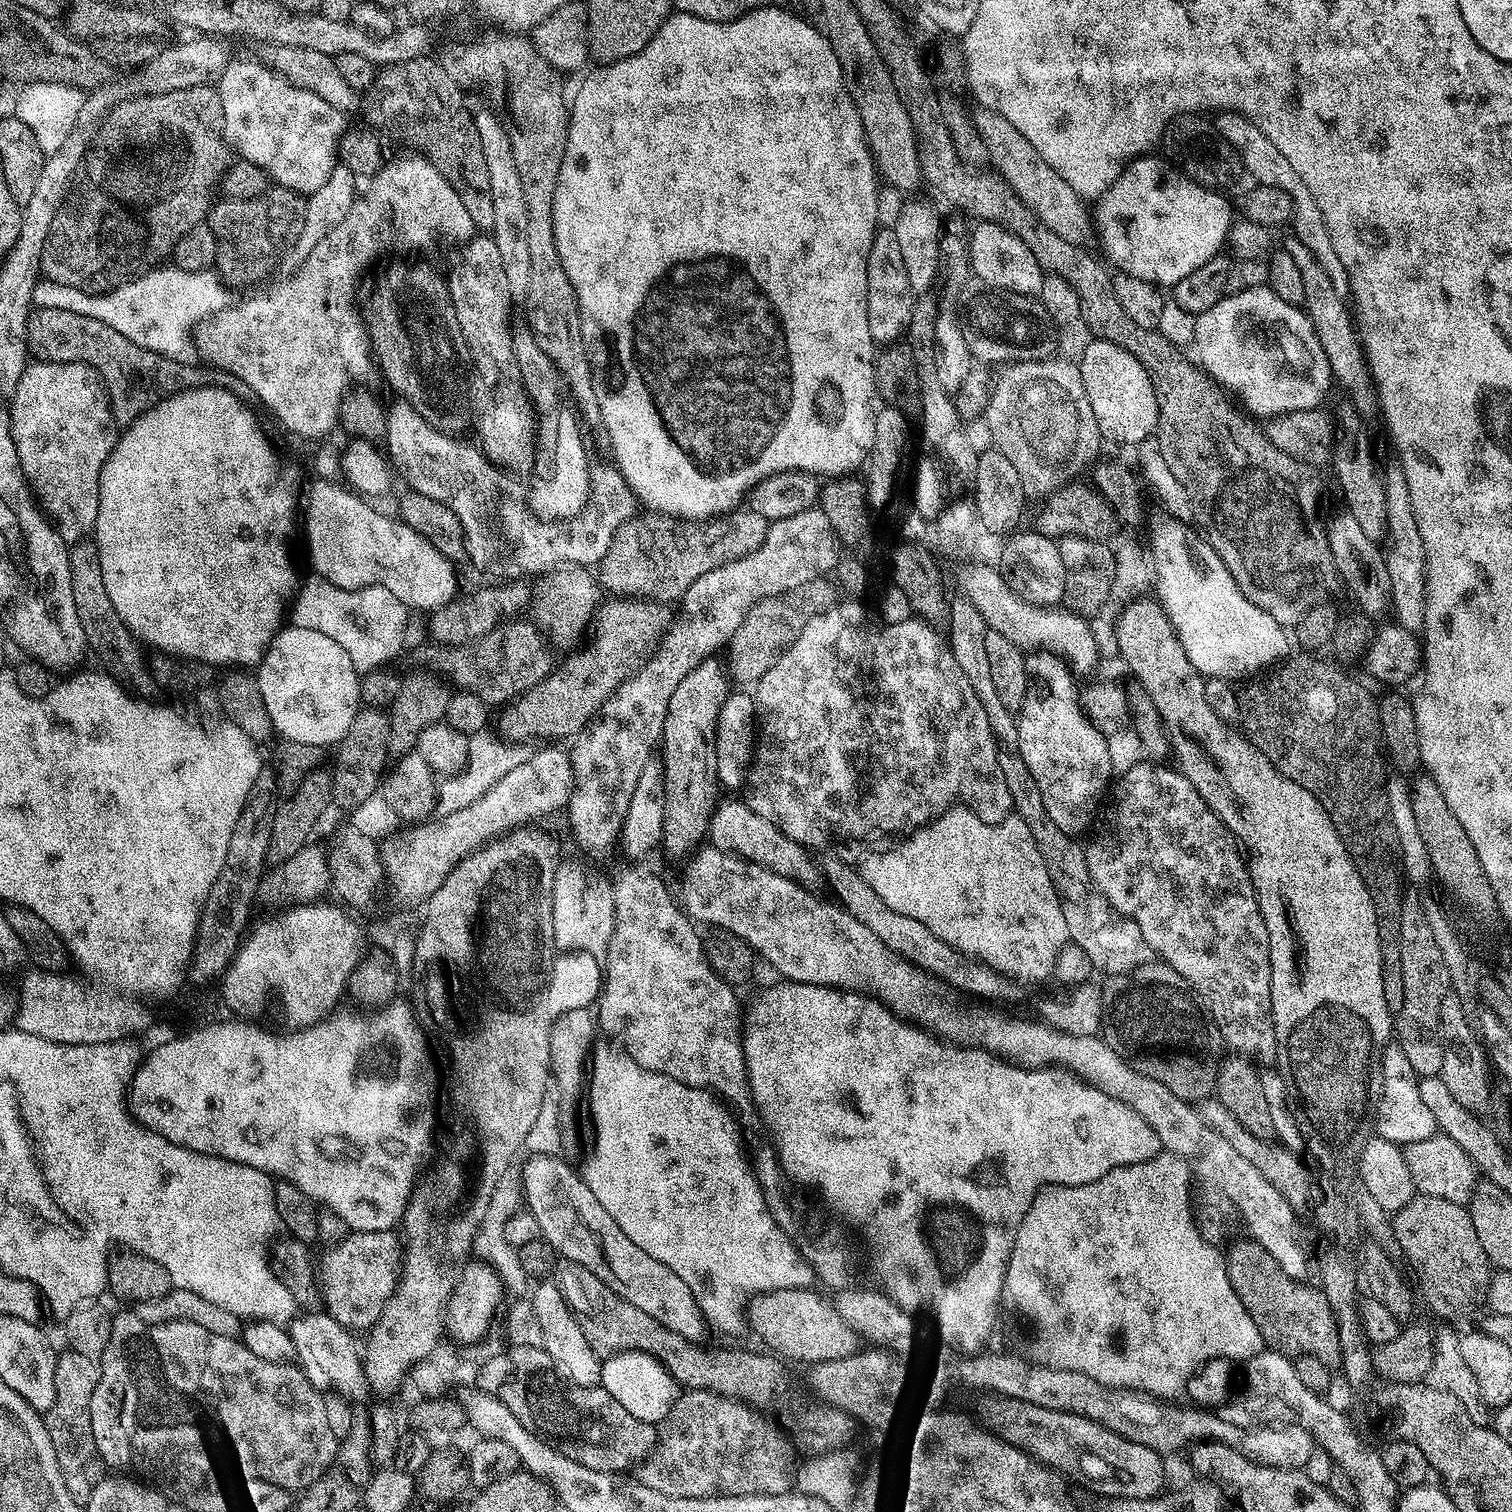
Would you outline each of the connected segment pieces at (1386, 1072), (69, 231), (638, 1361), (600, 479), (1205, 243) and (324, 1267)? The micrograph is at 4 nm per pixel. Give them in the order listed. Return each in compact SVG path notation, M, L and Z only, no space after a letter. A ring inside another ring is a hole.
M1398 1042L1388 1043L1382 1054L1380 1095L1374 1108L1375 1135L1401 1146L1437 1135L1434 1114L1430 1114L1430 1109L1422 1102L1422 1094L1418 1094L1419 1085L1420 1077L1417 1076L1414 1066L1410 1066L1402 1046Z
M210 84L190 86L186 89L186 100L192 100L190 108L178 110L172 124L190 140L168 140L160 150L152 146L152 140L116 142L116 148L110 148L104 146L103 130L97 130L68 196L58 214L54 214L54 222L50 222L50 234L46 234L46 246L42 246L40 270L43 279L93 294L110 292L167 261L178 238L182 238L186 230L194 230L194 226L205 223L220 177L230 163L230 145L224 138L219 91Z
M623 1350L613 1353L602 1363L599 1387L605 1388L636 1420L657 1425L667 1421L668 1412L680 1397L681 1385L668 1373L664 1364L646 1351Z
M593 463L588 470L588 484L596 484L596 500L584 504L580 510L580 524L572 524L568 532L564 531L564 562L585 566L599 565L606 554L617 527L631 520L638 512L638 501L628 483L622 478L615 463Z
M1145 154L1139 160L1133 160L1103 196L1095 201L1094 232L1096 236L1100 235L1100 244L1108 255L1107 263L1113 269L1134 278L1150 280L1157 286L1171 286L1186 278L1186 274L1198 270L1202 262L1210 262L1210 258L1225 247L1228 228L1234 219L1234 208L1228 205L1227 198L1217 189L1203 188L1167 159L1155 160L1154 157Z
M392 1230L353 1231L341 1244L327 1249L318 1264L318 1281L326 1312L346 1329L367 1330L378 1322L384 1304L400 1283L402 1240Z

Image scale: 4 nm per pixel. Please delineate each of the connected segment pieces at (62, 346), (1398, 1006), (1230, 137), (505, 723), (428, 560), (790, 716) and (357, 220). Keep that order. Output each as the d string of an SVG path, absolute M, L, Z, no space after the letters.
M36 308L29 315L28 351L37 361L46 364L85 364L93 368L108 394L112 419L124 426L174 392L216 386L222 379L221 373L211 366L195 368L192 364L184 364L183 359L175 360L146 350L138 346L138 342L130 342L126 334L118 334L114 326L98 322L98 318L57 308Z
M1300 654L1304 656L1289 655L1283 662L1277 663L1275 666L1269 667L1267 670L1261 671L1259 674L1253 675L1247 682L1241 683L1236 688L1236 697L1238 698L1238 706L1240 707L1239 723L1244 723L1242 727L1243 735L1252 741L1252 745L1258 750L1262 750L1262 754L1266 754L1266 758L1270 758L1270 762L1277 768L1286 778L1290 778L1294 782L1298 782L1298 786L1306 786L1306 790L1310 790L1310 794L1314 794L1318 798L1318 802L1322 802L1322 806L1326 810L1326 814L1330 814L1330 818L1334 822L1334 826L1338 830L1338 834L1344 839L1344 844L1348 848L1348 853L1352 856L1352 861L1356 863L1356 869L1361 878L1366 882L1366 890L1370 890L1370 898L1376 907L1376 917L1380 920L1380 949L1382 950L1382 962L1384 969L1382 970L1382 995L1386 997L1386 1006L1393 1012L1398 1014L1402 1010L1402 998L1404 997L1404 987L1402 986L1402 954L1400 953L1400 913L1406 907L1404 901L1404 886L1406 887L1406 879L1404 869L1401 867L1400 846L1398 834L1395 833L1394 822L1391 821L1391 810L1387 800L1387 788L1390 779L1390 764L1386 759L1385 739L1383 730L1380 726L1380 705L1377 697L1372 697L1368 693L1368 688L1364 684L1359 684L1352 676L1347 676L1340 668L1335 668L1332 664L1327 664L1324 660L1319 660L1316 654Z
M1221 112L1215 117L1214 123L1222 134L1222 138L1226 138L1226 142L1230 142L1236 153L1240 155L1243 171L1245 173L1252 172L1253 181L1256 184L1274 186L1285 194L1290 194L1292 203L1291 235L1296 236L1298 242L1302 242L1302 246L1307 246L1310 254L1314 254L1314 258L1322 265L1322 271L1329 277L1339 296L1347 297L1350 290L1346 266L1342 266L1342 258L1338 258L1338 250L1334 250L1334 241L1330 238L1330 230L1326 230L1326 218L1322 218L1322 210L1318 210L1318 202L1314 202L1314 194L1310 194L1306 182L1302 182L1302 178L1298 178L1294 166L1290 166L1290 158L1286 158L1286 154L1282 154L1282 150L1278 150L1278 146L1274 146L1274 142L1270 142L1270 138L1266 138L1266 134L1262 134L1262 130L1258 126L1254 126L1254 122L1250 122L1248 118L1237 112Z
M612 598L609 601L609 604L604 602L599 605L591 629L592 641L565 655L568 657L561 664L559 661L545 680L516 697L501 711L505 711L500 716L498 729L501 737L512 742L524 742L520 740L527 736L571 738L588 727L588 721L599 713L605 698L628 679L628 664L635 665L653 647L662 624L656 621L657 609L649 601L627 598Z
M328 480L313 481L306 498L306 510L302 518L306 520L306 544L311 568L317 575L326 577L339 589L364 589L371 585L381 585L390 591L410 610L431 612L446 604L451 604L457 597L457 567L441 554L428 539L403 521L390 518L376 510L367 499L354 493L339 483Z
M860 602L848 603L852 604L833 603L831 606L825 608L824 611L818 613L817 616L810 618L806 626L802 627L798 636L794 638L792 643L789 644L783 652L781 652L775 662L773 662L773 665L762 674L760 680L754 684L754 690L756 690L756 692L754 691L754 699L756 702L756 722L758 731L754 736L754 755L752 763L748 770L746 783L742 788L742 799L744 803L750 806L750 810L754 810L754 814L760 815L761 818L766 818L766 822L774 822L774 826L778 826L778 830L782 830L782 834L786 834L786 838L798 842L803 848L809 850L821 848L822 851L828 852L824 854L831 854L835 859L845 862L859 861L870 852L883 852L885 848L893 847L897 842L903 841L905 838L911 836L913 832L917 832L918 829L928 827L928 825L939 818L942 813L957 806L973 809L988 824L1001 824L1002 821L1009 819L1009 817L1013 815L1014 809L1012 807L1010 786L1006 784L1006 778L1002 774L1000 750L997 743L990 742L990 740L988 740L988 744L978 744L978 746L976 746L976 704L980 699L974 690L974 686L970 682L970 678L966 678L962 666L958 666L958 658L954 658L951 643L949 643L945 637L943 640L943 638L932 629L935 627L933 627L931 623L925 622L923 619L913 618L898 624L883 624L879 619L873 618L873 620L871 620L871 618L868 617L867 610L860 605Z
M404 154L401 160L389 159L383 168L377 170L363 185L362 191L350 206L346 229L356 240L365 240L373 244L372 252L376 256L384 256L387 252L428 252L435 244L452 244L457 240L460 246L468 243L477 235L478 229L470 218L466 206L462 206L462 198L458 198L458 190L442 178L442 174L419 154Z

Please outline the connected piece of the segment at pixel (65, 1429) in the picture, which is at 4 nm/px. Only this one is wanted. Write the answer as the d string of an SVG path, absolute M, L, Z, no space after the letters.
M71 1350L61 1351L56 1357L54 1370L54 1390L56 1397L48 1412L43 1413L44 1425L50 1434L50 1442L56 1447L56 1457L60 1463L60 1473L66 1490L77 1502L87 1502L96 1481L101 1479L99 1467L92 1468L94 1461L94 1434L90 1426L90 1398L98 1386L100 1365L97 1357L78 1354Z

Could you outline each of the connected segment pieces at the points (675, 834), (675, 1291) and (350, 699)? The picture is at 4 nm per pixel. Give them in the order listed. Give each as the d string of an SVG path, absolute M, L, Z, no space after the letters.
M709 658L702 661L670 694L670 702L666 710L666 722L664 723L664 735L662 737L662 759L664 763L665 782L665 818L662 848L669 852L674 859L680 860L691 857L705 843L708 827L712 821L712 813L718 807L716 800L716 759L712 750L712 739L715 736L716 718L718 710L730 691L730 680L726 675L721 661Z
M545 1154L527 1159L524 1166L522 1200L540 1227L539 1235L548 1240L563 1259L578 1262L598 1274L598 1278L626 1298L626 1302L634 1302L638 1310L650 1314L650 1318L658 1318L658 1322L674 1330L674 1334L703 1341L706 1317L690 1286L686 1286L670 1266L658 1262L658 1258L650 1258L642 1246L634 1246L634 1242L622 1234L622 1226L618 1226L618 1222L606 1214L602 1202L594 1198L583 1175L560 1158L556 1154Z
M281 627L275 638L268 644L264 659L255 669L254 679L262 694L262 702L266 702L266 710L270 714L273 729L279 735L281 732L288 744L308 743L310 746L318 747L339 745L346 730L350 730L350 722L354 722L356 713L362 708L361 677L356 667L352 665L350 658L346 658L346 650L342 650L338 642L326 638L326 634L318 634L318 630Z

